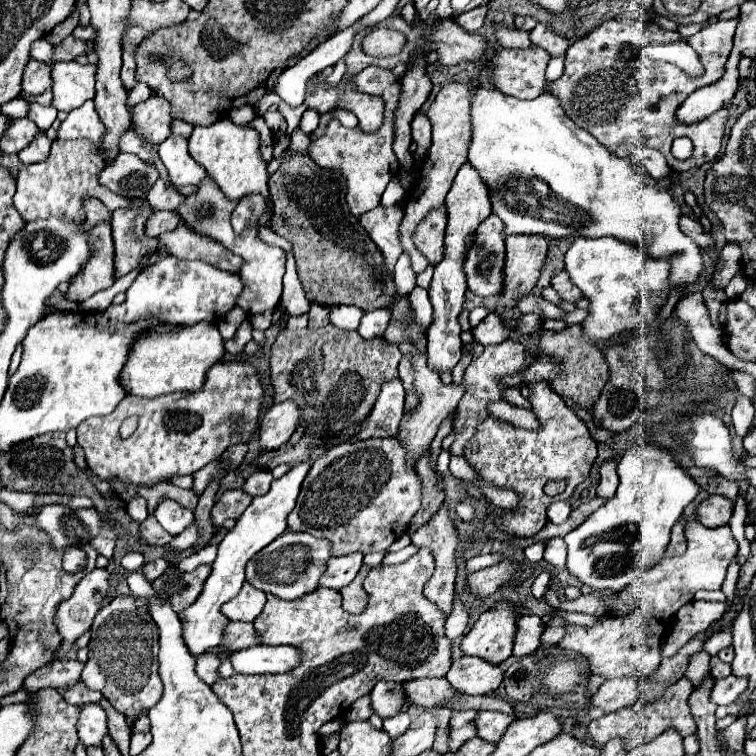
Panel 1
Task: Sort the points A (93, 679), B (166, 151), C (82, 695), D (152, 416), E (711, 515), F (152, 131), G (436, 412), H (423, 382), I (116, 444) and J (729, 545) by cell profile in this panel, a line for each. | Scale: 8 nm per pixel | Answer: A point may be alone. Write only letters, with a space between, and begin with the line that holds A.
A
B
C
D I
E
F
G H
J

